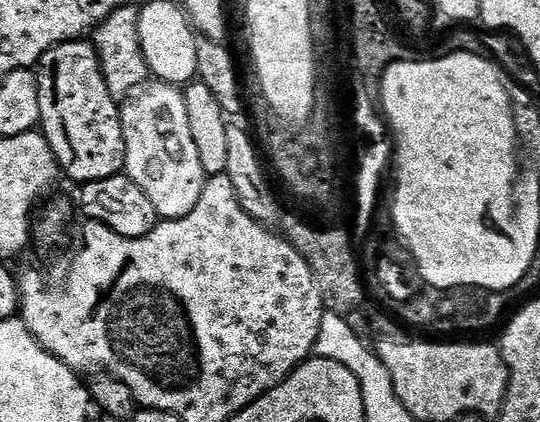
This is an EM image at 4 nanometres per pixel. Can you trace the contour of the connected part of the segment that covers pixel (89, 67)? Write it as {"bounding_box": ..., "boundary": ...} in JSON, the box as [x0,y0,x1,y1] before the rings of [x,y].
{"bounding_box":[36,41,126,184],"boundary":[[[89,41],[59,42],[36,67],[40,92],[40,132],[48,140],[59,171],[77,184],[103,182],[126,169],[122,111],[108,92],[98,53]]]}

